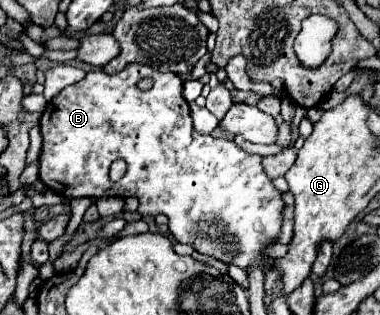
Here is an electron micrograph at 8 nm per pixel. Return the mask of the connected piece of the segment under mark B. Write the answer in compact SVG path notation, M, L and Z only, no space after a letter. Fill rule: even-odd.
M131 63L117 75L91 71L79 83L65 87L47 103L41 115L41 135L43 149L39 155L39 177L51 191L67 199L135 195L139 197L141 215L167 215L173 237L181 243L191 243L199 253L247 269L265 257L263 247L269 245L281 229L283 199L265 175L261 155L249 155L229 139L197 135L193 131L189 105L183 99L183 81L175 73L161 73L141 63ZM145 77L153 79L149 91L137 87ZM119 157L127 161L127 173L113 183L107 167Z

